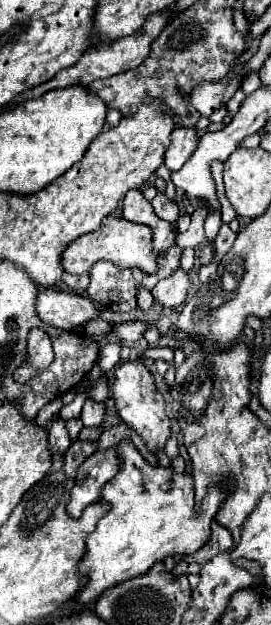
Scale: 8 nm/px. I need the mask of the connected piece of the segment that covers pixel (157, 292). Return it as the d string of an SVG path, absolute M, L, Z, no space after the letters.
M176 269L170 277L162 279L154 289L154 301L162 307L178 307L186 303L188 297L188 289L190 289L190 277L184 269Z

